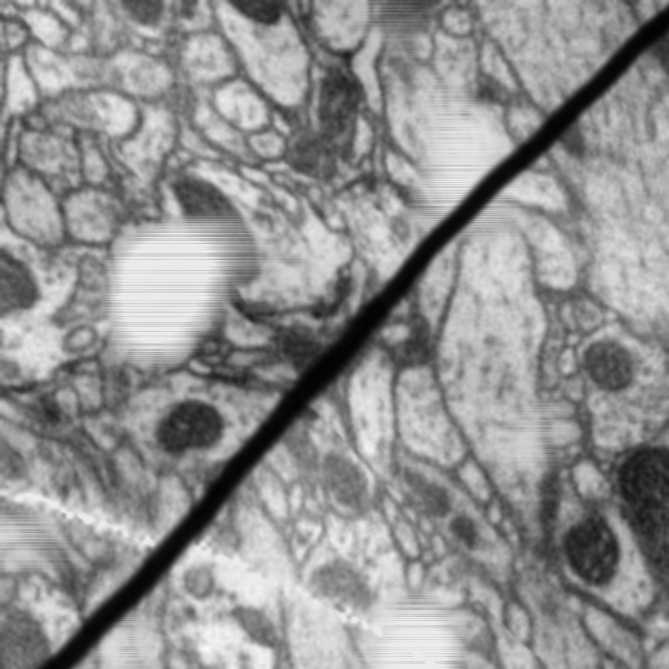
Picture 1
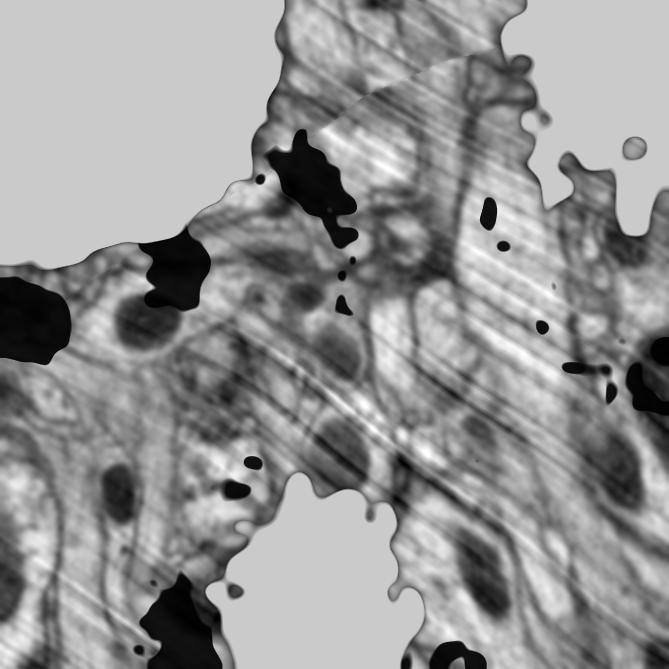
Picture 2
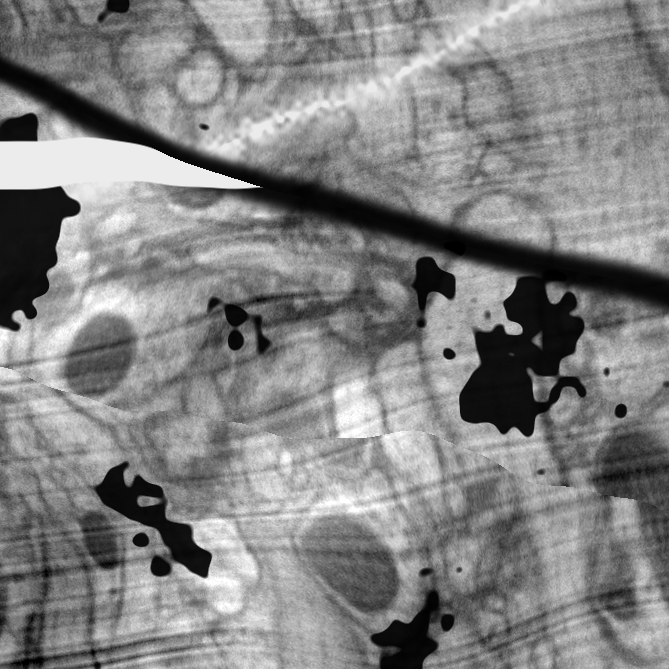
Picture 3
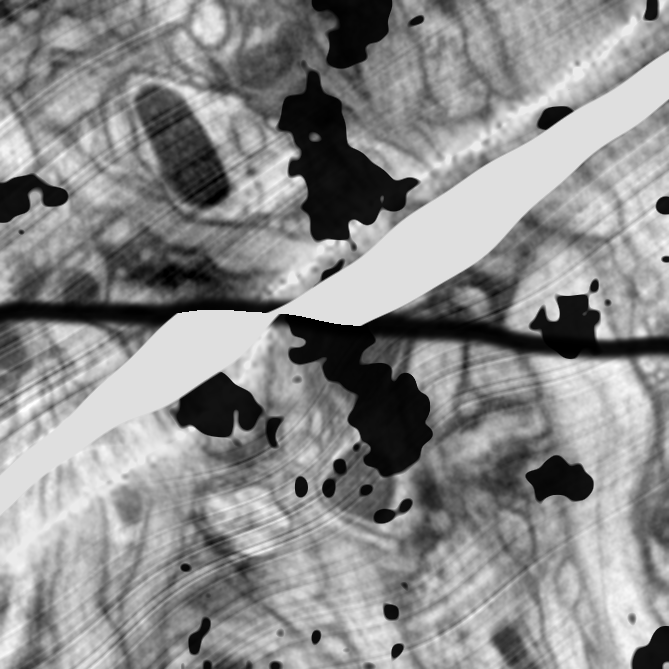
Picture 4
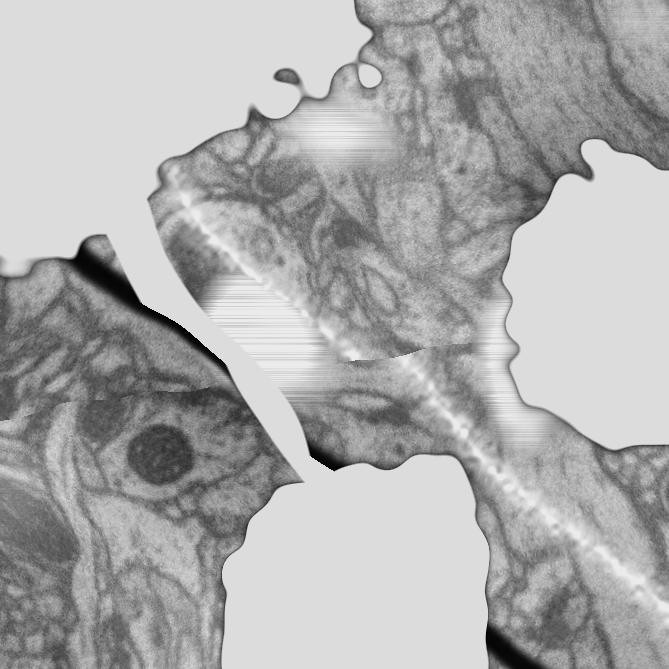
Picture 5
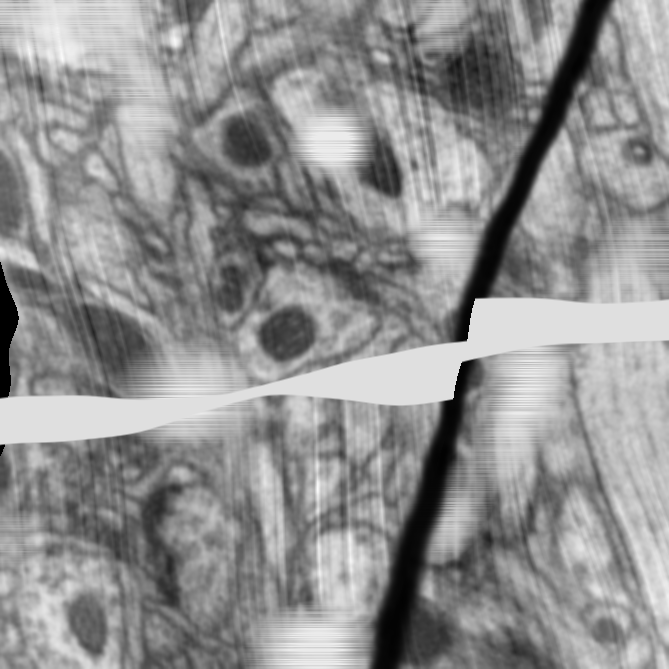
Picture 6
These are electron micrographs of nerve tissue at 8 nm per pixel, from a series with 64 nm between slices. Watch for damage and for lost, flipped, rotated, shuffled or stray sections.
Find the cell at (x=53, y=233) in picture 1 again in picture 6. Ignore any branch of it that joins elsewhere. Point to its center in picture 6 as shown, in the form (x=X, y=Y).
(x=151, y=176)

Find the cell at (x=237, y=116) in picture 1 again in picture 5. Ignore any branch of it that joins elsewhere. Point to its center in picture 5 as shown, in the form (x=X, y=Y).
(x=231, y=138)

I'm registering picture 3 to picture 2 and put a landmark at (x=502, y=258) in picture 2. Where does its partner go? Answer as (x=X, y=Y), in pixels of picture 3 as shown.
(x=472, y=323)

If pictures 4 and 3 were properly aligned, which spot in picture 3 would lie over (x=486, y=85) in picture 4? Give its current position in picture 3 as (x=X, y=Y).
(x=482, y=145)

